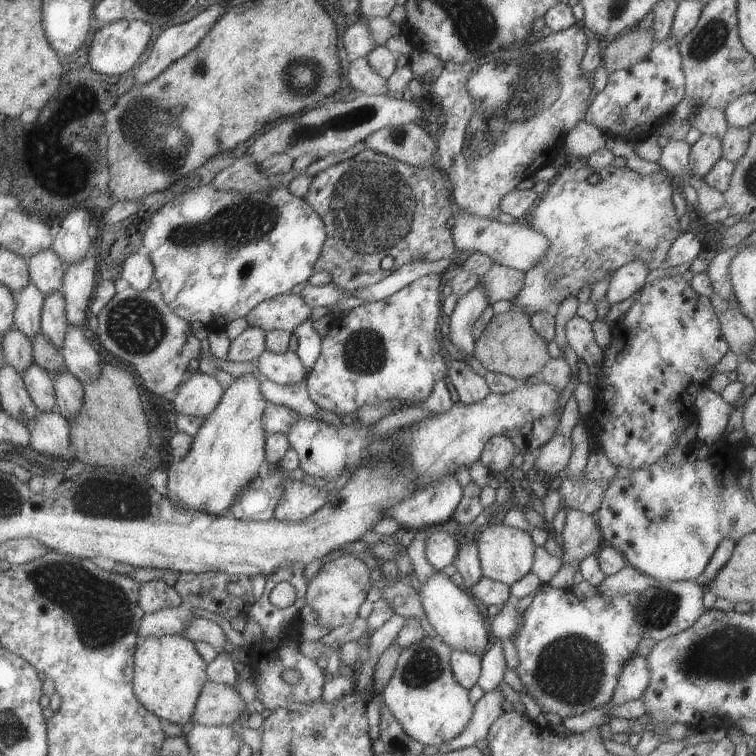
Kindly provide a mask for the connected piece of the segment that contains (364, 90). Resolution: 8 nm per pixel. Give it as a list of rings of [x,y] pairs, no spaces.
[[[364,57],[350,58],[347,80],[359,94],[375,96],[387,93],[386,79],[381,78],[379,74],[375,74]]]

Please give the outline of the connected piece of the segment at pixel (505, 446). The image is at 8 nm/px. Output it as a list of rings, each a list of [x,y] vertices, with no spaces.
[[[493,435],[483,445],[479,460],[492,475],[497,472],[507,474],[510,473],[511,460],[517,453],[517,447],[510,438],[503,435]]]

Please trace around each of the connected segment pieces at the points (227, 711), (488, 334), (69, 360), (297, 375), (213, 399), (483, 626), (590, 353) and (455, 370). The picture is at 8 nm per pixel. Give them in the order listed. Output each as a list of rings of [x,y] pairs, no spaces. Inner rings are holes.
[[[205,681],[195,701],[191,721],[195,725],[229,725],[238,720],[240,714],[251,712],[231,684]]]
[[[515,310],[493,314],[481,334],[474,339],[473,357],[489,372],[507,375],[517,380],[540,372],[550,359],[547,343],[535,334],[529,324],[530,316]]]
[[[67,325],[60,354],[66,370],[81,384],[97,380],[101,376],[100,356],[91,346],[89,339],[83,336],[82,328]]]
[[[265,349],[253,364],[257,366],[261,377],[285,386],[300,382],[306,376],[301,360],[292,351],[275,354]]]
[[[199,372],[179,384],[170,403],[175,414],[204,418],[215,410],[222,394],[223,390],[214,376]]]
[[[441,571],[429,576],[425,584],[416,584],[416,589],[427,622],[443,642],[453,650],[471,652],[471,654],[477,654],[481,658],[485,654],[485,646],[491,643],[492,637],[487,628],[489,621],[485,621],[477,611],[471,594],[455,586],[449,577],[444,576]]]
[[[577,314],[574,315],[565,322],[564,334],[568,348],[571,348],[588,367],[601,364],[603,351],[593,339],[593,331],[591,331],[589,321],[578,317]]]
[[[445,359],[448,366],[447,376],[457,392],[458,400],[463,404],[475,404],[490,393],[484,378],[477,376],[463,361]]]

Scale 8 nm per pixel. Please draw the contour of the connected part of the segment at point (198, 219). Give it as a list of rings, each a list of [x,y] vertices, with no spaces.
[[[211,184],[197,186],[181,192],[179,196],[174,196],[164,206],[161,206],[151,216],[149,223],[143,228],[142,246],[149,251],[148,257],[153,264],[154,277],[158,282],[158,288],[161,291],[165,304],[171,312],[175,312],[179,318],[185,322],[201,322],[208,330],[224,329],[224,327],[236,318],[245,317],[247,312],[251,310],[259,302],[273,298],[283,293],[289,293],[291,288],[299,282],[305,282],[313,273],[313,264],[319,256],[322,244],[327,238],[323,221],[319,215],[305,202],[303,198],[293,196],[287,187],[275,188],[269,192],[257,191],[251,194],[239,194],[239,192],[223,192],[223,190],[215,190]]]

